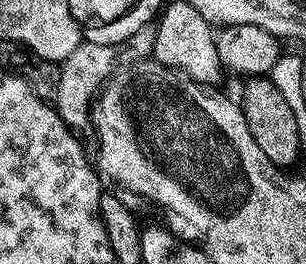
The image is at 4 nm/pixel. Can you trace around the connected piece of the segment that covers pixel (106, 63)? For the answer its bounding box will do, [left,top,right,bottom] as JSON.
[55,23,157,130]

